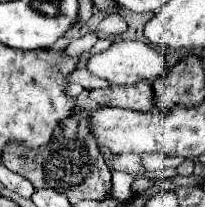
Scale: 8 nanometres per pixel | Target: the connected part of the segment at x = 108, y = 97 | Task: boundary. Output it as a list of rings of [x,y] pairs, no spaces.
[[[141,80],[141,84],[133,84],[133,86],[113,84],[109,88],[97,88],[91,90],[89,96],[101,106],[117,106],[139,112],[151,112],[155,108],[153,86],[147,80]]]

